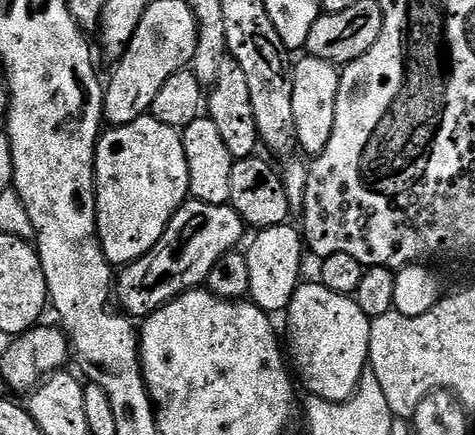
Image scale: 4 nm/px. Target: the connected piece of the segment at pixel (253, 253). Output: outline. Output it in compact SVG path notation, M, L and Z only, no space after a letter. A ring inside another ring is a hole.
M286 222L279 226L260 229L253 241L248 241L249 248L245 252L247 271L251 273L251 286L248 299L264 312L284 313L288 309L291 298L298 284L302 283L301 252L303 253L303 236L300 231Z

